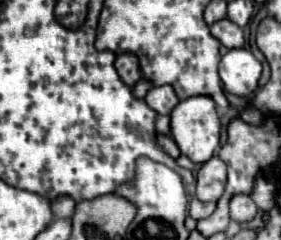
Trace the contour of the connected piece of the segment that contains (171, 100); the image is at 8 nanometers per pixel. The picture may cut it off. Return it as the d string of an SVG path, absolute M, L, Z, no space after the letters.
M154 86L148 94L146 94L146 104L156 110L158 114L170 114L174 110L174 106L180 102L178 96L174 94L172 86Z

